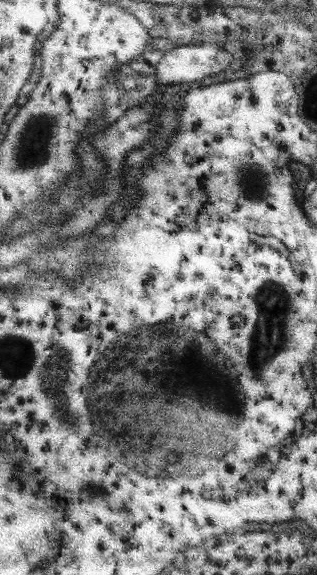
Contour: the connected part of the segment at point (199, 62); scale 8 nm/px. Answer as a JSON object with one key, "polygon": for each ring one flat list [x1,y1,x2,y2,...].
{"polygon":[[216,44,180,46,170,50,158,66,160,90,162,86,166,88,176,82,186,82,190,87,208,74,228,68,232,60,234,56]]}

